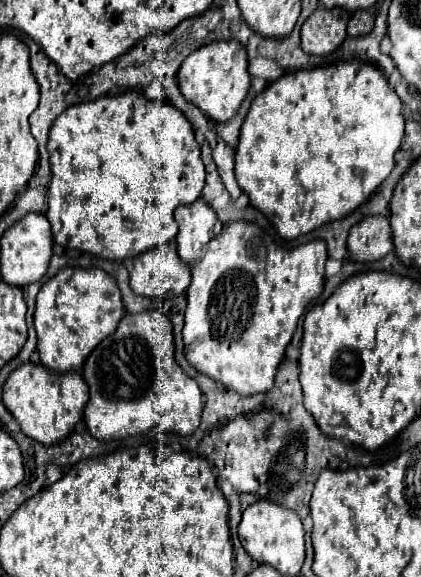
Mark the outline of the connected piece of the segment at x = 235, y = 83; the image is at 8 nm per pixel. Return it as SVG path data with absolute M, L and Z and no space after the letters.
M221 40L221 42L205 44L183 60L181 70L177 74L179 90L207 118L211 118L215 122L225 122L237 112L237 108L241 106L241 102L245 100L245 96L249 92L251 74L249 74L247 66L249 66L249 58L247 58L247 50L241 42Z

